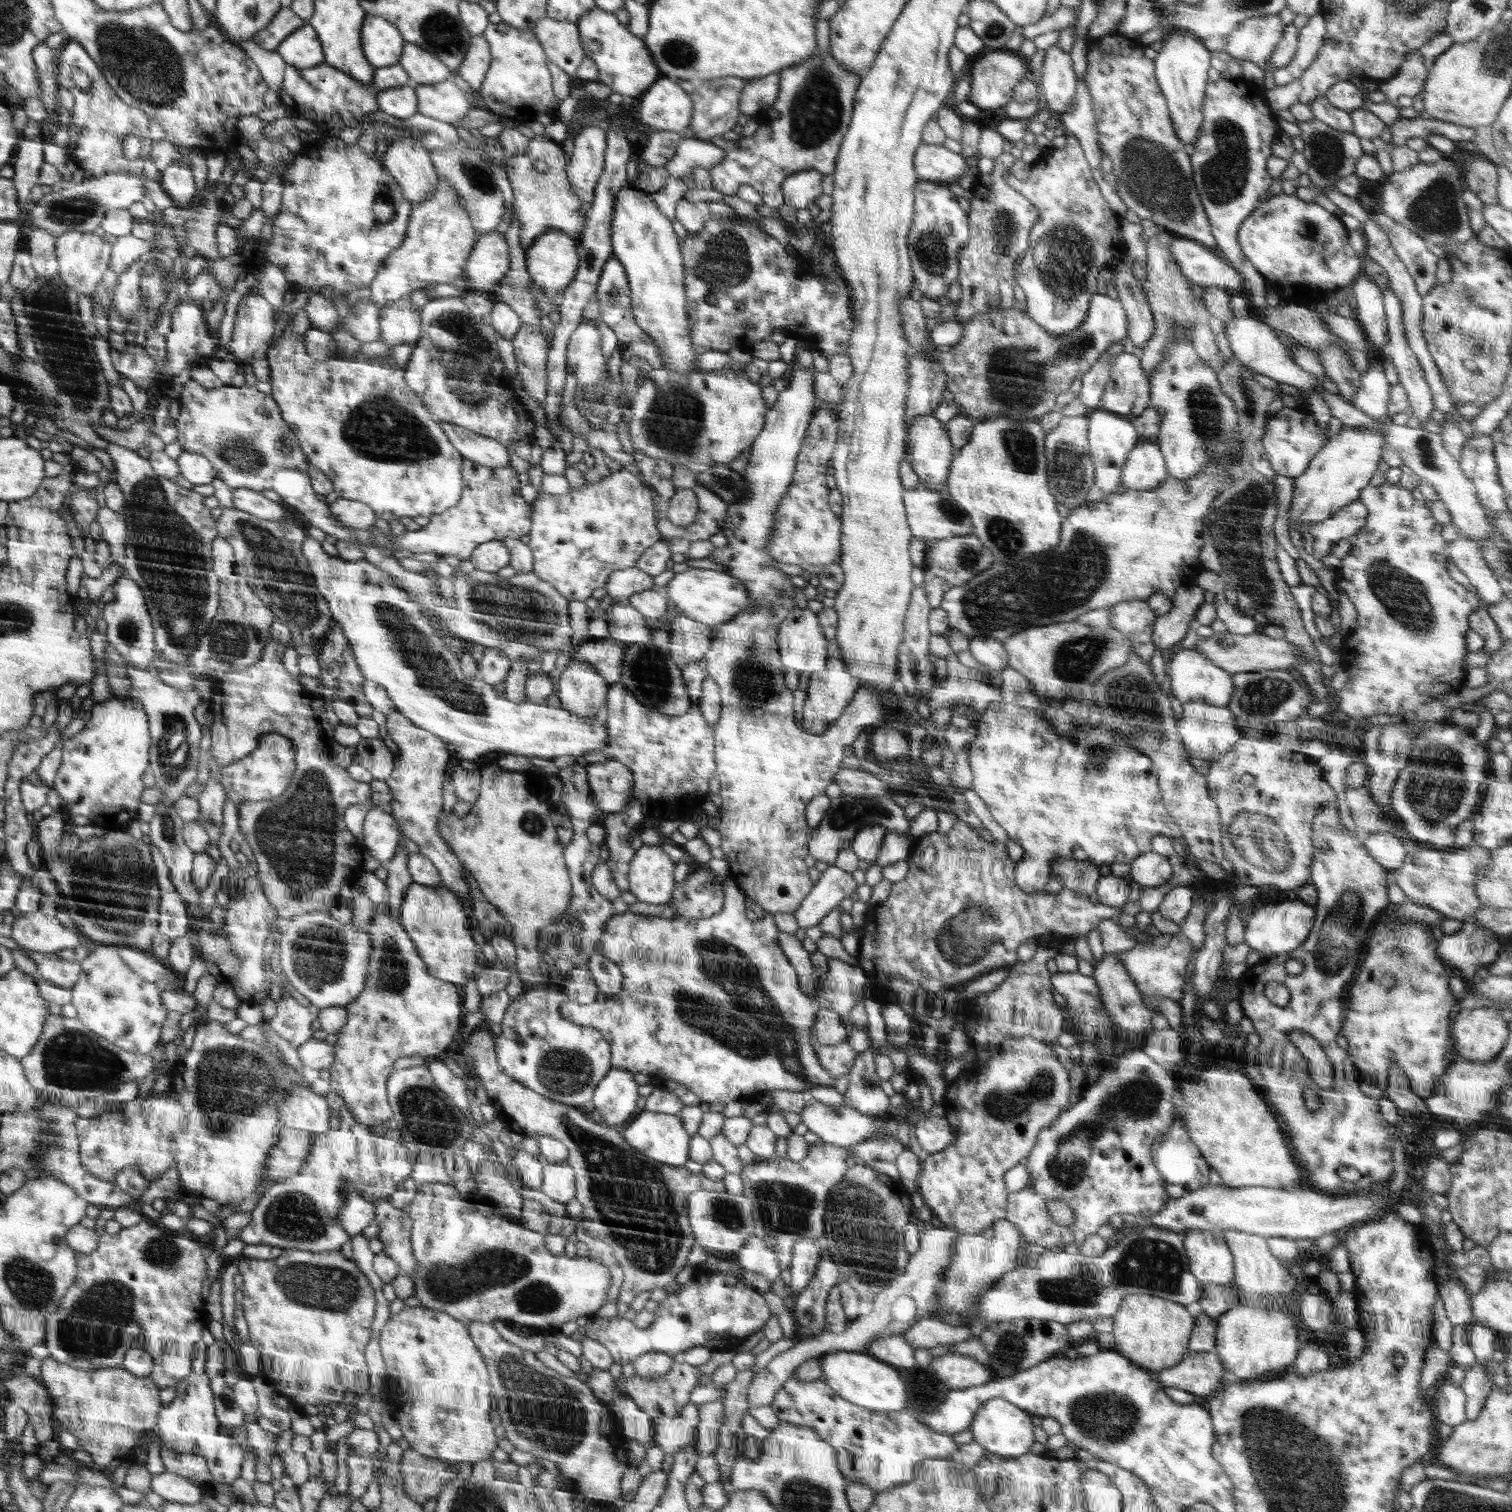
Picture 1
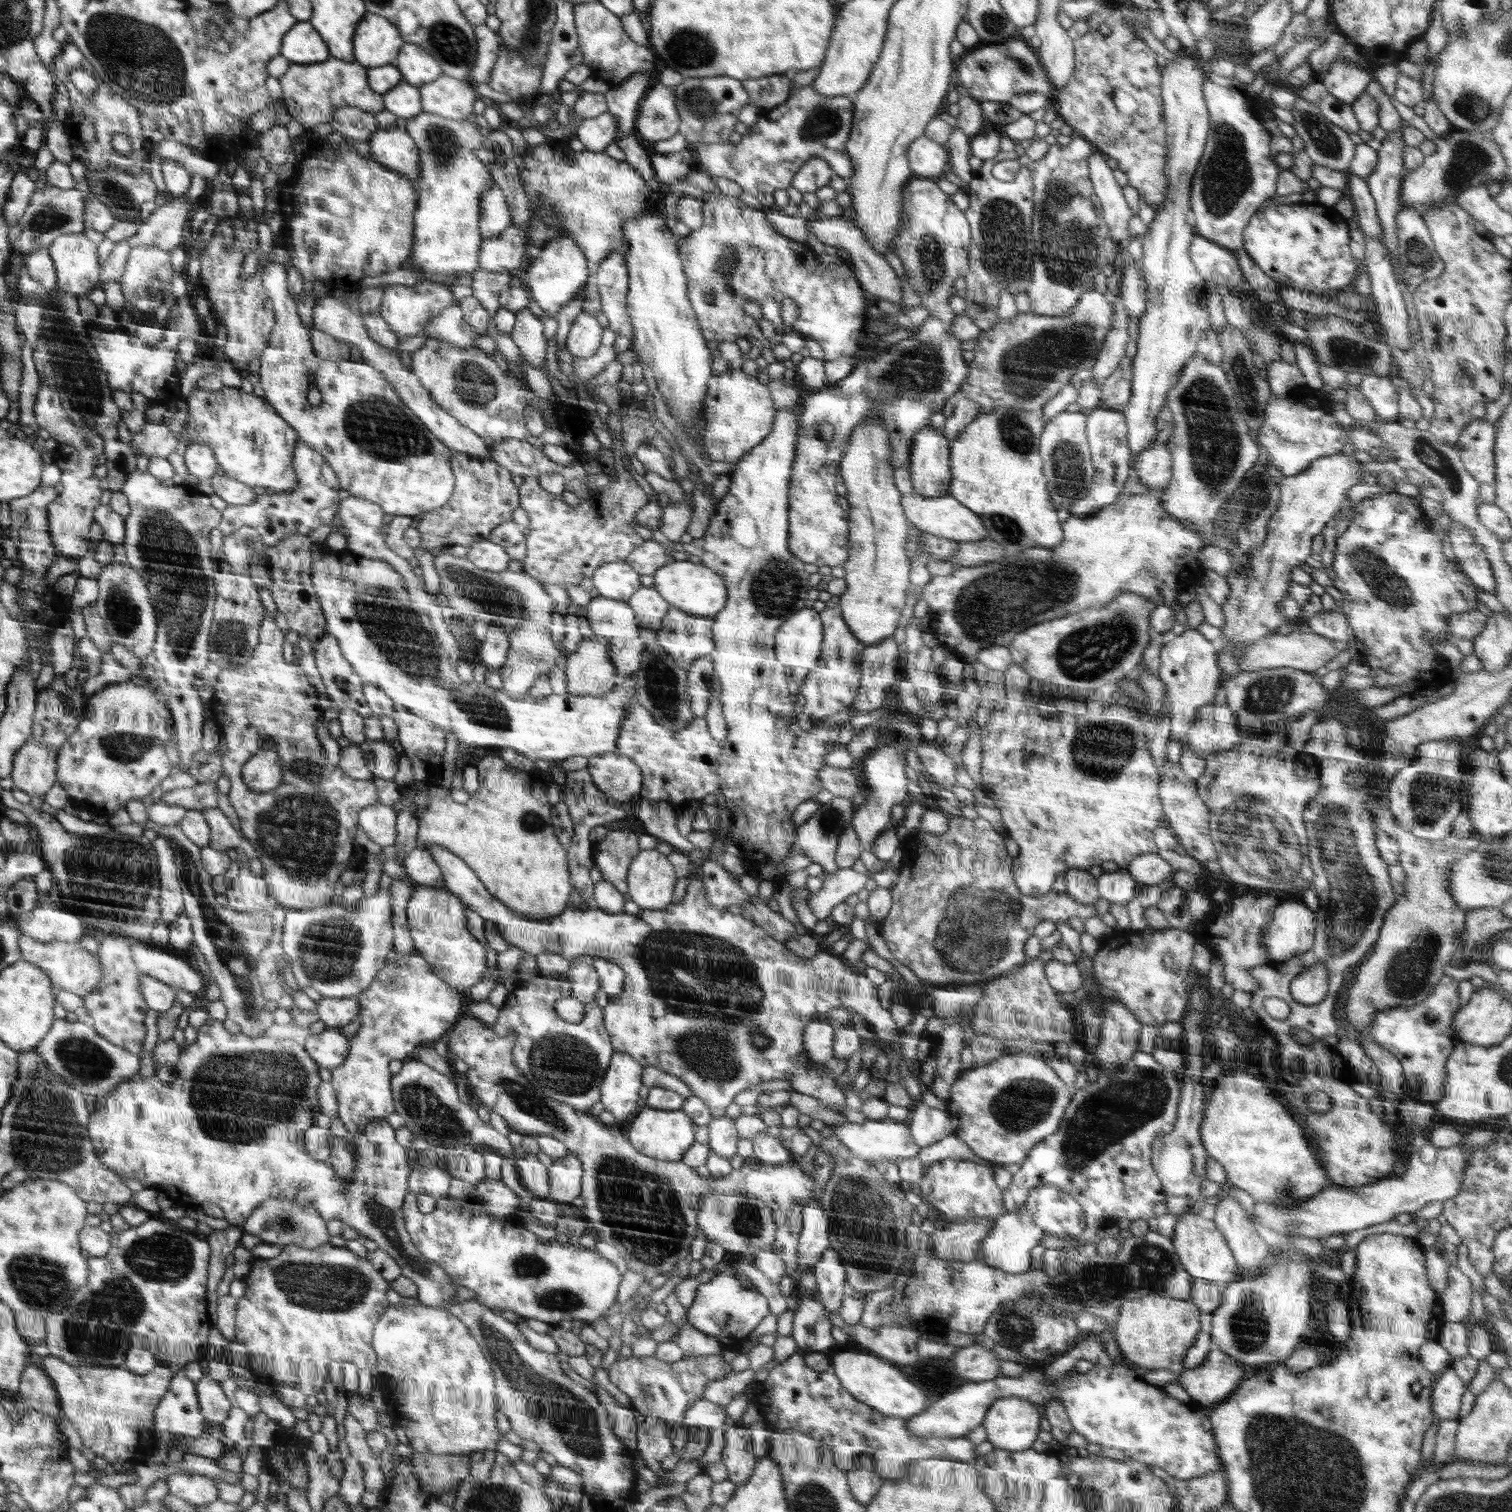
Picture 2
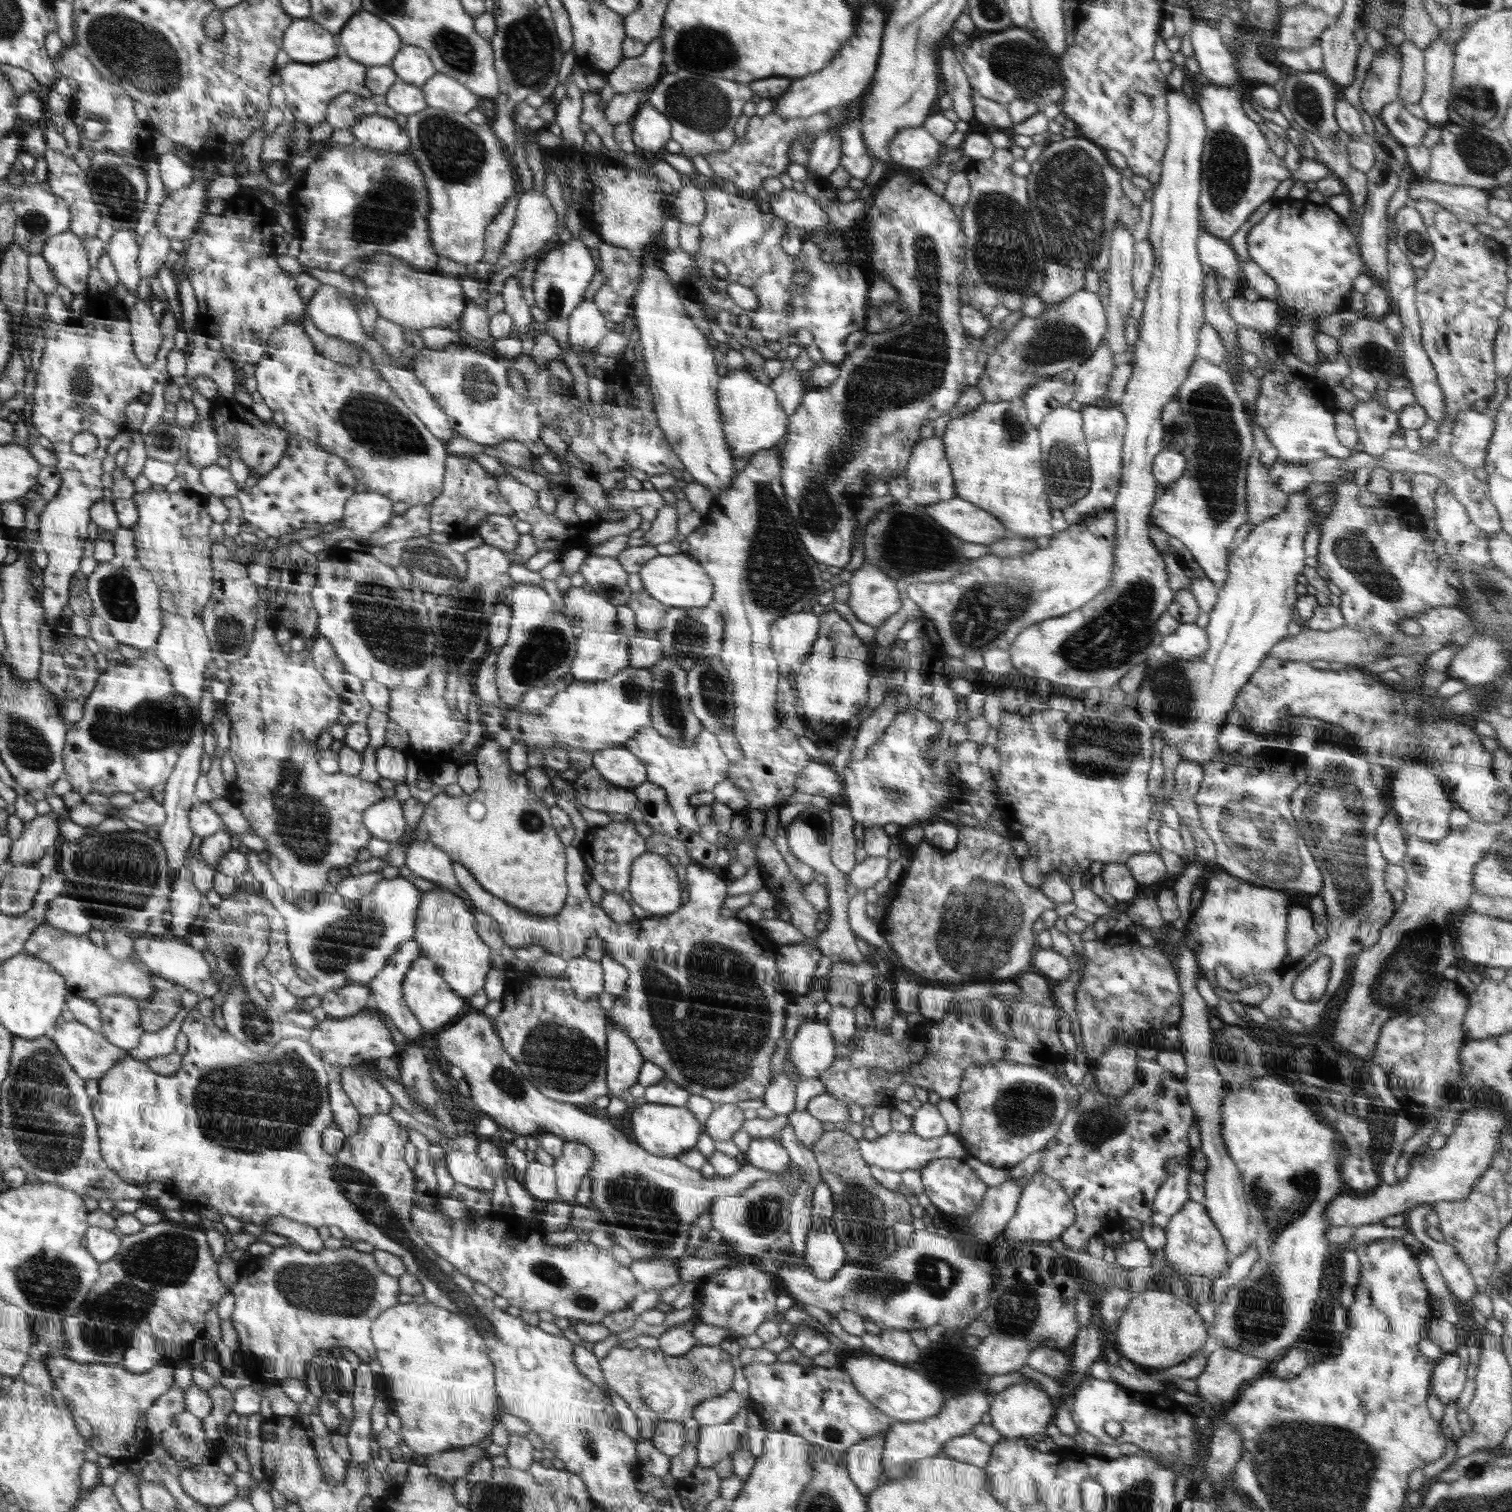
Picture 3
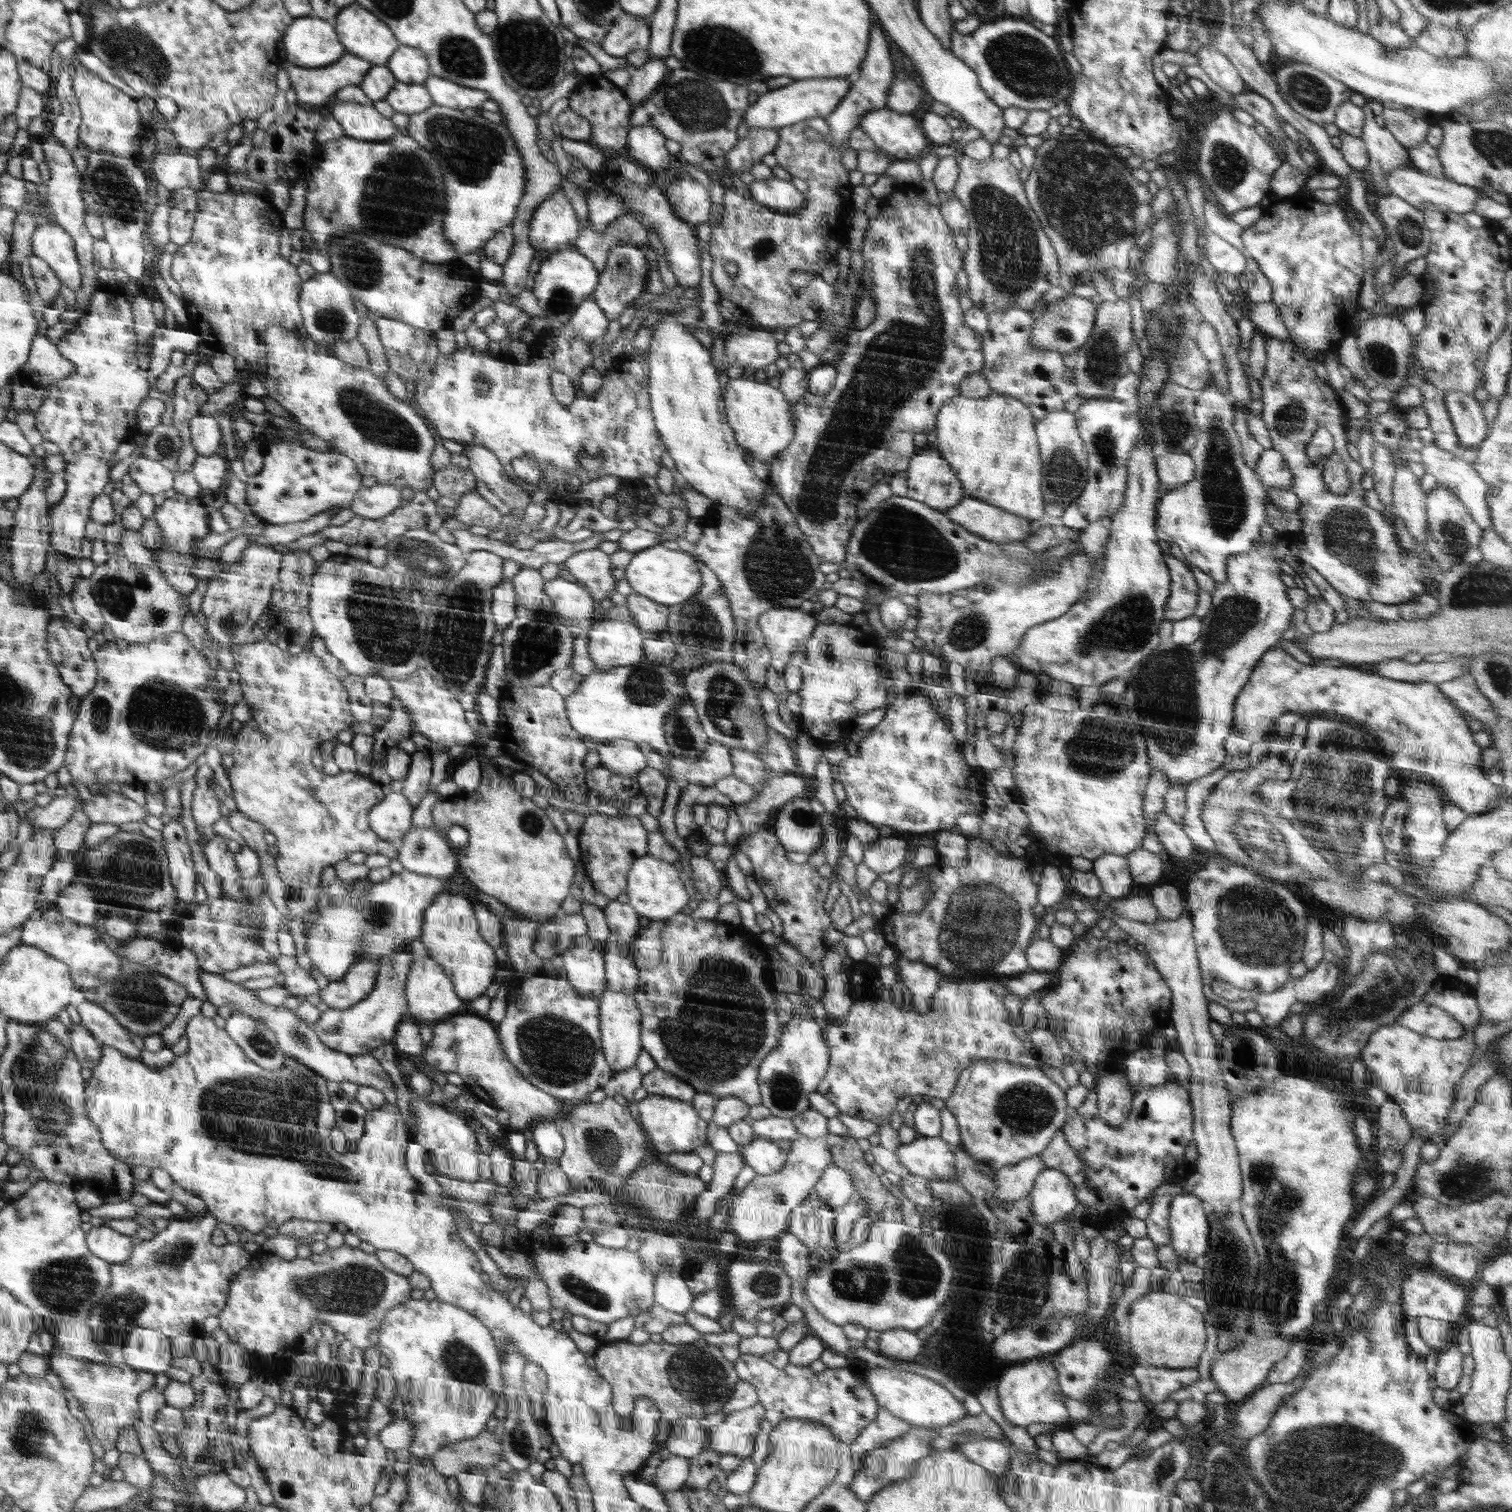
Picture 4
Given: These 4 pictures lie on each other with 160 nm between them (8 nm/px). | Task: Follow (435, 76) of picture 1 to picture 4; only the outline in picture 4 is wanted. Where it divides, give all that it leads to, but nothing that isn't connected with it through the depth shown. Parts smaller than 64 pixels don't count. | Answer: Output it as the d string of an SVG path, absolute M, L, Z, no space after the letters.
M400 44L397 52L387 62L387 67L393 71L398 81L406 84L422 84L431 75L428 56L413 46Z

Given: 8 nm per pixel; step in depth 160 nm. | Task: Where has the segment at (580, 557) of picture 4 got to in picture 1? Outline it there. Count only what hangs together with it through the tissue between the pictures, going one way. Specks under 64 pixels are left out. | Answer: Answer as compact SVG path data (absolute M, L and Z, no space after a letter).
M636 568L613 570L603 586L616 602L626 602L634 594L653 589L653 576Z

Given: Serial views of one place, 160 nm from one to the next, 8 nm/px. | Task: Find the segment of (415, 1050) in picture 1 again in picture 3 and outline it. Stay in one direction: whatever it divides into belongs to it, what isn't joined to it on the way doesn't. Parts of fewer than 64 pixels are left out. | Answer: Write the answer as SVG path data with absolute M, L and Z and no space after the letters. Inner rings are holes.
M420 956L410 965L402 983L403 999L426 1033L442 1028L464 1008L464 997L449 988L449 984L440 976L439 971L437 963ZM365 1060L361 1064L342 1066L341 1085L352 1104L360 1114L377 1115L390 1112L396 1100L375 1078L367 1075L365 1068L374 1064L372 1060Z

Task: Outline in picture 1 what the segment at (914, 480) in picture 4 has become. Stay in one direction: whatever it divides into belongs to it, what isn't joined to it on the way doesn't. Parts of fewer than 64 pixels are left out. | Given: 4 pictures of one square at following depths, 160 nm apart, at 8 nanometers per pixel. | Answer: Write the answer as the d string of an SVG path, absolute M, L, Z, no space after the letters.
M933 414L917 416L912 426L907 430L906 459L912 470L918 475L919 484L932 490L941 490L947 486L947 478L956 449L952 446L945 423L938 420Z

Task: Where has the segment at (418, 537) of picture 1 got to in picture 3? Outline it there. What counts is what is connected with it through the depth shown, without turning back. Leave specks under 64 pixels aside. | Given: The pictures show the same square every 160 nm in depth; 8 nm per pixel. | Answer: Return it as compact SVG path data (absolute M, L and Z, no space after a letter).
M449 454L445 460L445 473L441 493L432 501L430 530L451 535L452 539L478 537L481 520L489 514L512 515L513 507L500 493L495 475L472 459L471 455Z

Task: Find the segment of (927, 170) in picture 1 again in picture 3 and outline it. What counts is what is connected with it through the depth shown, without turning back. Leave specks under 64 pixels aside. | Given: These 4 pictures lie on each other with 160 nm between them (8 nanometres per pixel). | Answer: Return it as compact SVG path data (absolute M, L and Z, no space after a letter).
M923 126L901 128L889 140L889 155L894 163L905 166L908 169L923 170L927 166L934 167L939 164L939 157L944 151L944 146L936 140Z

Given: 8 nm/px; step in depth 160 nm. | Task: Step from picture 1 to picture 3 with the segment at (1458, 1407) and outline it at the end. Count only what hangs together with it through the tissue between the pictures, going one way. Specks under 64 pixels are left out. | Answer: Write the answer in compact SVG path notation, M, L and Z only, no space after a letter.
M1456 1352L1445 1353L1437 1362L1430 1375L1430 1390L1436 1392L1438 1398L1446 1406L1456 1402L1464 1388L1467 1364L1460 1360Z

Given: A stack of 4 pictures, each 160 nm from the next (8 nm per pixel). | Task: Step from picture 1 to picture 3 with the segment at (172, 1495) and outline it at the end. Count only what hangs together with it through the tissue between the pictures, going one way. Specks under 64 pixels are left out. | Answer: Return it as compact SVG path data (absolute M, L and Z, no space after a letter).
M204 1461L199 1465L182 1469L179 1481L182 1485L182 1490L203 1505L220 1507L236 1499L236 1488L238 1488L238 1485L232 1481L231 1475L226 1475L217 1464L212 1462Z

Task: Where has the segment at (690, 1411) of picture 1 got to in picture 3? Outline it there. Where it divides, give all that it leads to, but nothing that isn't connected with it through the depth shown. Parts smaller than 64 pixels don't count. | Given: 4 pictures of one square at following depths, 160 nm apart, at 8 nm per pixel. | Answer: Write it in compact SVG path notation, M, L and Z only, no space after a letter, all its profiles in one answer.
M731 1388L723 1395L701 1402L693 1412L693 1419L700 1426L722 1424L742 1410L742 1406L751 1407L749 1398L741 1395L736 1389Z

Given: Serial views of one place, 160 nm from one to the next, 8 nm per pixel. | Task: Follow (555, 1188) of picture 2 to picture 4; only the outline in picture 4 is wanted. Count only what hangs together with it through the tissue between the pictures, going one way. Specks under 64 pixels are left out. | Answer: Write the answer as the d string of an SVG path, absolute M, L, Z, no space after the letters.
M606 1097L601 1103L573 1104L568 1111L565 1119L557 1121L565 1147L556 1162L568 1177L571 1190L583 1189L594 1179L622 1184L633 1170L642 1166L642 1162L657 1154L642 1121L634 1118L630 1104L623 1106L618 1098Z

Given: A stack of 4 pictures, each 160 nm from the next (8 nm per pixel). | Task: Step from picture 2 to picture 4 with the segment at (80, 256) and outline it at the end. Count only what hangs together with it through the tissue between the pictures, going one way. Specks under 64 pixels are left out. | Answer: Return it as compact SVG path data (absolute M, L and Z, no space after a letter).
M55 223L40 224L31 240L33 256L44 260L60 283L72 291L81 286L81 267L77 260L73 237Z

